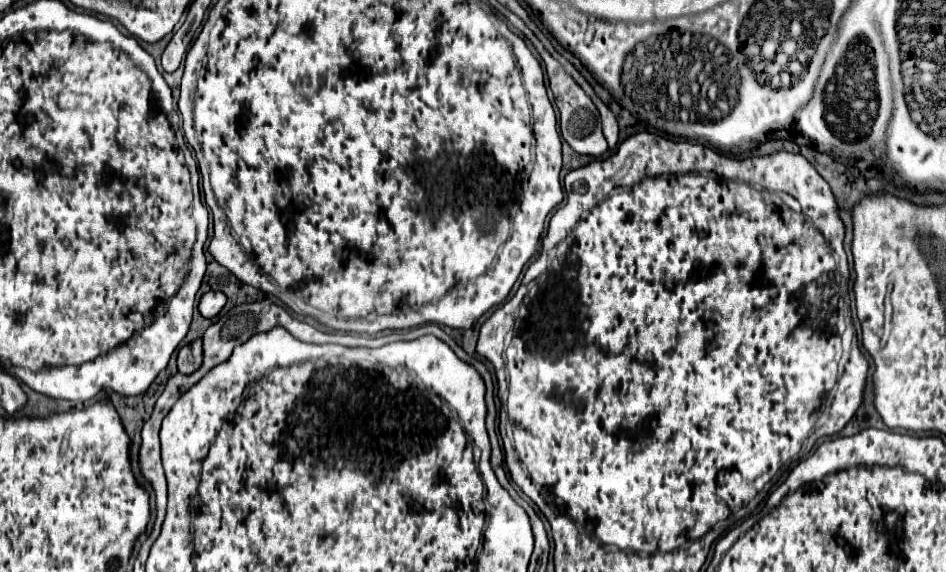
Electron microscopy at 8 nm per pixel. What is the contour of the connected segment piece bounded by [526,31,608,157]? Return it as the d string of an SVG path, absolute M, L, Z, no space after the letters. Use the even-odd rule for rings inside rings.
M526 31L526 37L534 43L536 51L540 53L542 61L546 63L546 73L548 73L548 81L550 81L550 89L554 93L554 103L560 111L560 133L566 139L566 143L580 155L590 155L590 157L600 157L608 151L608 143L602 135L602 127L600 127L600 117L598 111L594 107L594 103L590 101L590 97L580 89L580 85L562 69L562 65L544 49L544 45L538 41L538 37L532 31Z

